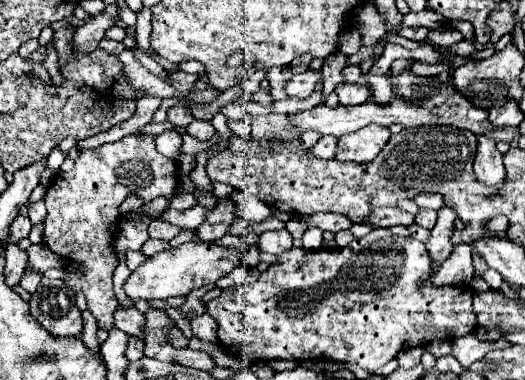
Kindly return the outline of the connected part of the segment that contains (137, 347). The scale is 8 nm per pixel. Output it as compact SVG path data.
M132 337L128 343L128 349L126 349L126 357L128 357L128 361L140 361L144 357L144 343L140 339Z

